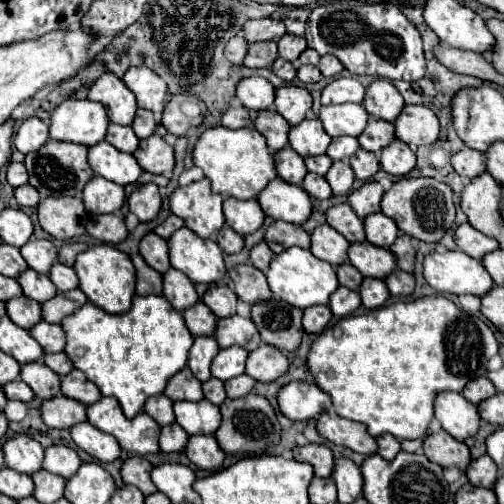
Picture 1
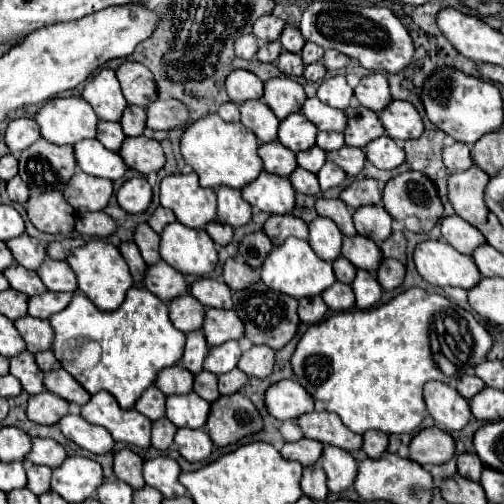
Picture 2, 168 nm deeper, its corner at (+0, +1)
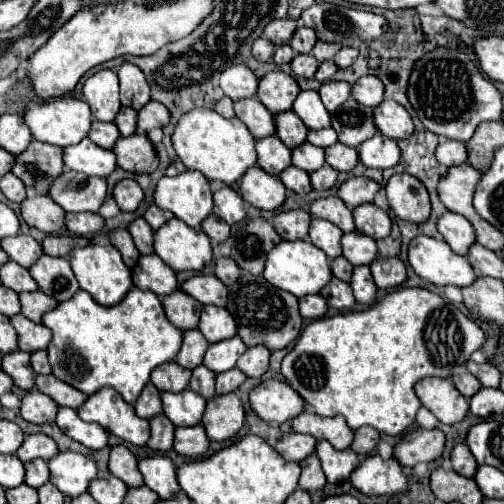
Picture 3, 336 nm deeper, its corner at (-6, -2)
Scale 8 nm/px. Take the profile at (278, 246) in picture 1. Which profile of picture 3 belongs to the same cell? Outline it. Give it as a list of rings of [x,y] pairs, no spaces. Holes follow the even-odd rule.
[[[297,209],[297,211],[281,211],[273,219],[275,231],[285,241],[305,239],[309,235],[309,225],[311,225],[311,217],[303,209]]]

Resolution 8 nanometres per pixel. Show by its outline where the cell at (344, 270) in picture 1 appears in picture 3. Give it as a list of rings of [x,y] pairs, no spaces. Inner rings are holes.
[[[337,257],[337,259],[331,261],[331,271],[333,271],[333,275],[335,275],[337,279],[349,283],[349,281],[351,281],[351,275],[353,275],[353,265],[347,263],[345,257]]]

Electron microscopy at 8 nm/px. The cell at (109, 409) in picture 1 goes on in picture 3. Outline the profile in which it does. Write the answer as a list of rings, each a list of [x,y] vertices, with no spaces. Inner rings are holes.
[[[103,387],[91,395],[77,413],[83,421],[99,423],[109,433],[115,433],[119,439],[133,445],[147,445],[147,439],[151,437],[149,421],[135,415],[133,405],[125,403],[111,387]]]

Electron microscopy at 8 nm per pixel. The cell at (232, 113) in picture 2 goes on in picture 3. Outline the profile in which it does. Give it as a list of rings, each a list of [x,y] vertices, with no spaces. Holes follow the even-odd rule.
[[[221,97],[215,105],[215,111],[227,119],[233,119],[235,117],[235,111],[233,111],[233,101],[229,97]]]

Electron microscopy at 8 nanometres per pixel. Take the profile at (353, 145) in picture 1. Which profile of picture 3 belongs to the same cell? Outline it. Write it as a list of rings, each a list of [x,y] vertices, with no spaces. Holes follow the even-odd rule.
[[[327,127],[327,129],[319,129],[319,131],[309,131],[307,135],[307,141],[311,145],[317,145],[317,147],[331,147],[337,143],[337,135],[335,135],[335,129]]]

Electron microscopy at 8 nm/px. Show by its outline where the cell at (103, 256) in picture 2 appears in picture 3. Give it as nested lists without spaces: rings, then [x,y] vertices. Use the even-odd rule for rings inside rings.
[[[87,245],[83,249],[73,249],[69,253],[69,263],[73,267],[73,273],[75,273],[81,289],[91,293],[91,297],[105,307],[117,305],[119,299],[123,299],[133,289],[131,269],[123,263],[119,251],[111,245]]]

